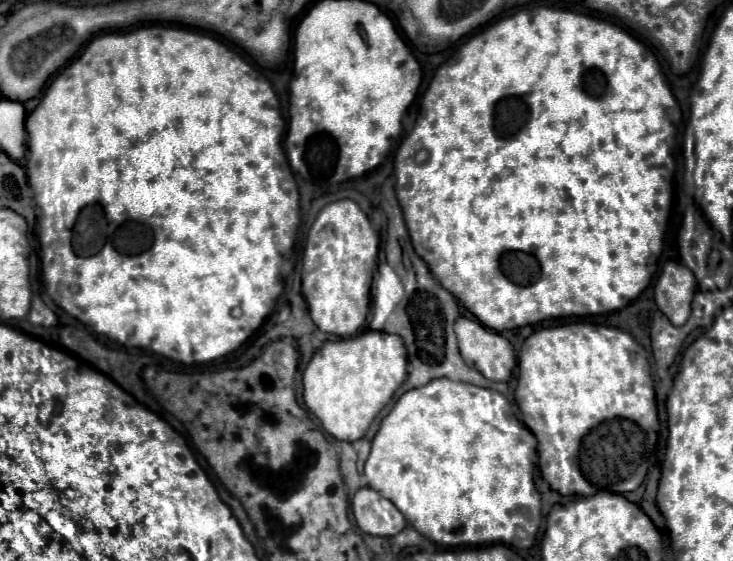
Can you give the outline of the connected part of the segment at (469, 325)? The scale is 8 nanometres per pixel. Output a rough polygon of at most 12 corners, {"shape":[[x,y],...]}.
{"shape":[[456,321],[460,353],[490,381],[516,367],[510,341],[478,321]]}

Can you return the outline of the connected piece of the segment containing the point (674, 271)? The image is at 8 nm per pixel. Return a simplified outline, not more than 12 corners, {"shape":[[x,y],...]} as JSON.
{"shape":[[668,261],[654,287],[658,309],[684,325],[694,273]]}

